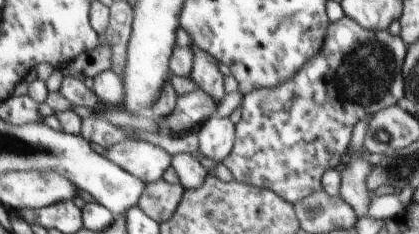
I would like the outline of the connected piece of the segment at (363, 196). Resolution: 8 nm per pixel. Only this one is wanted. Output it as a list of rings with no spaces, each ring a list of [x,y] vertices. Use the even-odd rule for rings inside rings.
[[[363,158],[351,159],[340,172],[339,197],[355,211],[358,218],[367,217],[370,198],[367,190],[367,177],[373,173],[375,165]]]

